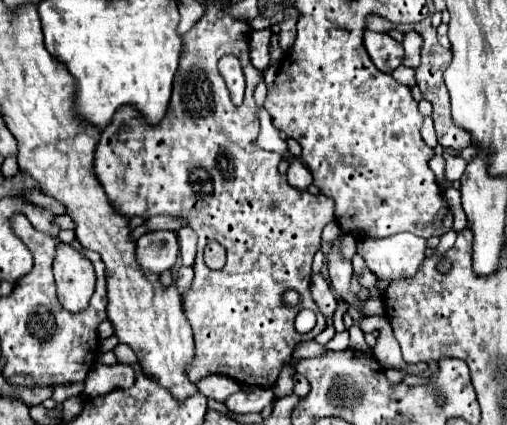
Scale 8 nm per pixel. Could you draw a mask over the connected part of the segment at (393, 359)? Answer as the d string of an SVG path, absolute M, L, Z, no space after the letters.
M367 317L367 319L361 319L359 321L359 327L363 331L379 331L378 342L372 351L385 369L395 367L395 369L412 375L419 375L428 369L428 364L424 362L418 364L405 363L401 349L399 349L399 343L393 337L392 327L385 317Z

